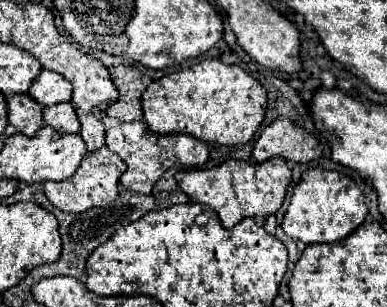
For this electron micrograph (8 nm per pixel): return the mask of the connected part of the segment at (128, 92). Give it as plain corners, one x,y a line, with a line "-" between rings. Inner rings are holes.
119,63
111,69
111,79
119,89
119,99
107,107
107,115
119,121
139,121
143,119
141,93
145,89
141,71
135,65

